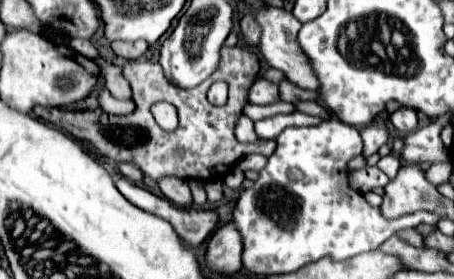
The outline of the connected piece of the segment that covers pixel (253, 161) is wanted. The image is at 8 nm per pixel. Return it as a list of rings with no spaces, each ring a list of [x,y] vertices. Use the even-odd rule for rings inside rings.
[[[250,154],[250,156],[244,156],[240,162],[238,162],[238,168],[242,172],[246,170],[262,170],[264,164],[266,164],[266,156],[260,156],[260,154]]]

